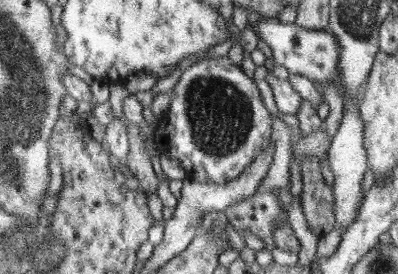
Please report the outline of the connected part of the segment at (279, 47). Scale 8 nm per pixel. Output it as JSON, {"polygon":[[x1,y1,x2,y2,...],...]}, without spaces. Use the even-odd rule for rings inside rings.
{"polygon":[[267,18,254,26,254,32,256,42,263,39,271,48,276,66,285,67,290,75,309,77,323,85,332,84,340,95,344,94,335,66,339,62,340,46,331,29,309,30,296,23,284,24,276,18]]}

